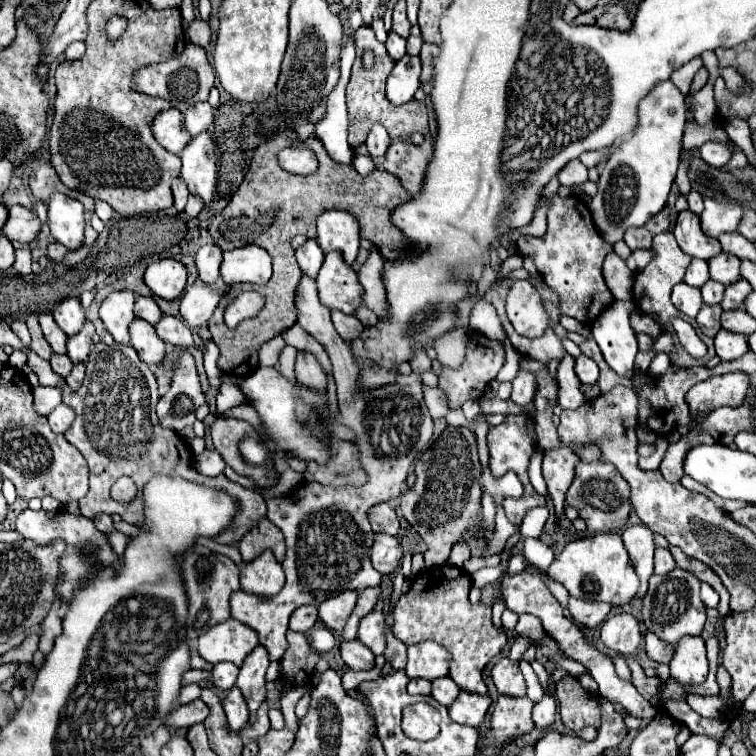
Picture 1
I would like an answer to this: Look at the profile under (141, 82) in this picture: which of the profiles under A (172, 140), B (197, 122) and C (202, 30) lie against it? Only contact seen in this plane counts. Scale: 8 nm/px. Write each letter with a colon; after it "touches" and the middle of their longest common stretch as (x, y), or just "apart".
A: touches (177, 109)
B: touches (193, 104)
C: touches (198, 44)

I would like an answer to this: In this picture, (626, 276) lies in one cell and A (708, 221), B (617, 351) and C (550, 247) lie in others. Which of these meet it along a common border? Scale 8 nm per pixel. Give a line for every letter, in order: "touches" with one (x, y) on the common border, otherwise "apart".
A: apart
B: touches (625, 301)
C: touches (604, 281)

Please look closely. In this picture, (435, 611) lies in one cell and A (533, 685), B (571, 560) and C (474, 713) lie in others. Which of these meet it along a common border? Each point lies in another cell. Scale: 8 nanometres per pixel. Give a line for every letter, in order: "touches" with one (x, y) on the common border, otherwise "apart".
A: apart
B: apart
C: touches (473, 692)

